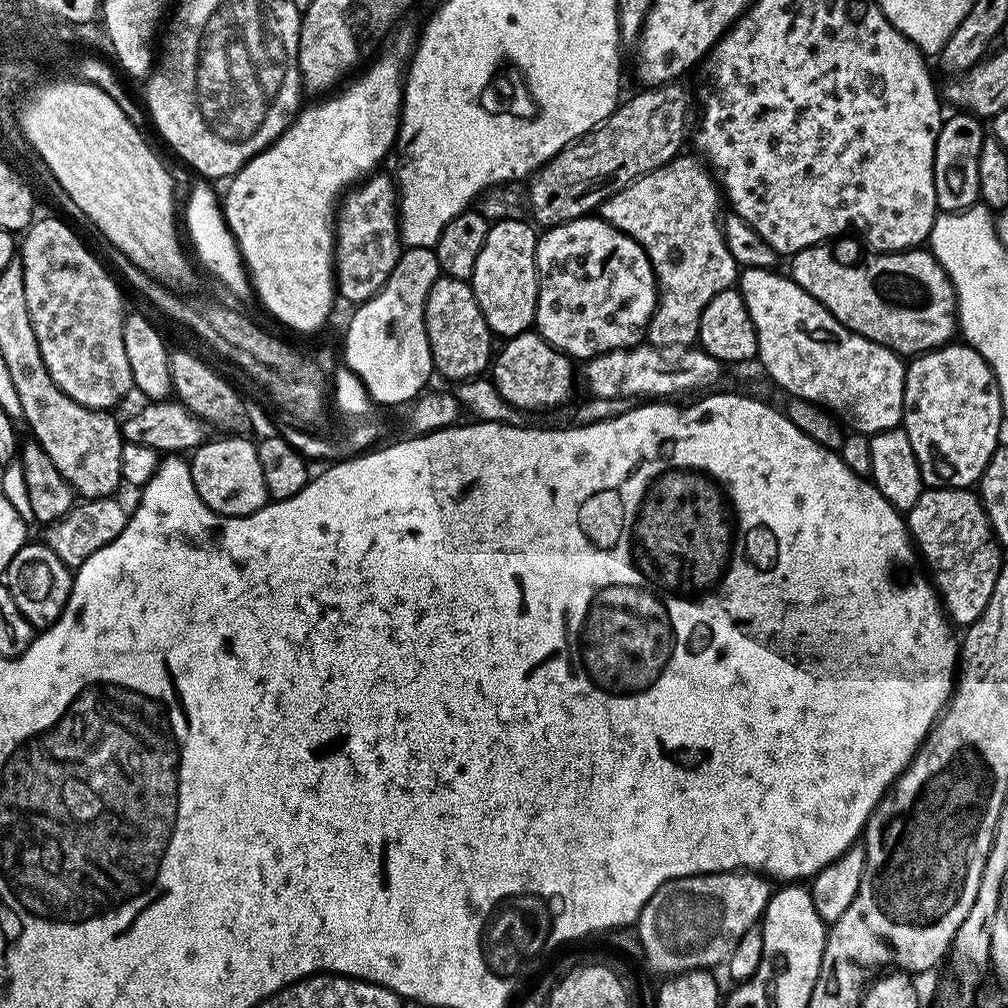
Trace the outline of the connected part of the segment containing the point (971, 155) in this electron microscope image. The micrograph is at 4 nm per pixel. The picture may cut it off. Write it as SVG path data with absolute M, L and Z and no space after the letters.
M952 114L940 125L934 150L934 194L940 212L961 212L980 200L978 154L986 139L986 128L979 119L967 114Z

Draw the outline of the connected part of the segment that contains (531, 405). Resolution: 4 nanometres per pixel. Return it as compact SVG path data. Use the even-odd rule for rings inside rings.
M535 331L523 332L521 336L513 336L507 341L504 349L497 351L494 363L490 368L490 377L496 383L498 396L512 407L521 412L536 412L539 408L552 408L560 404L572 392L572 364L573 361L565 356L560 349L547 344Z

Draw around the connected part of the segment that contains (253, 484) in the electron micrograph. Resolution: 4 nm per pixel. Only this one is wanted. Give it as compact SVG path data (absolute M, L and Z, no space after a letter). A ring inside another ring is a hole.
M224 434L220 440L205 439L190 456L194 490L211 512L220 516L249 516L269 503L266 478L258 463L258 450L244 434Z

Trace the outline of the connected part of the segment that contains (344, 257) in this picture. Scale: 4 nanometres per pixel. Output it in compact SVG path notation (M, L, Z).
M373 174L344 193L336 225L336 291L357 306L382 290L402 253L398 188L388 176Z

